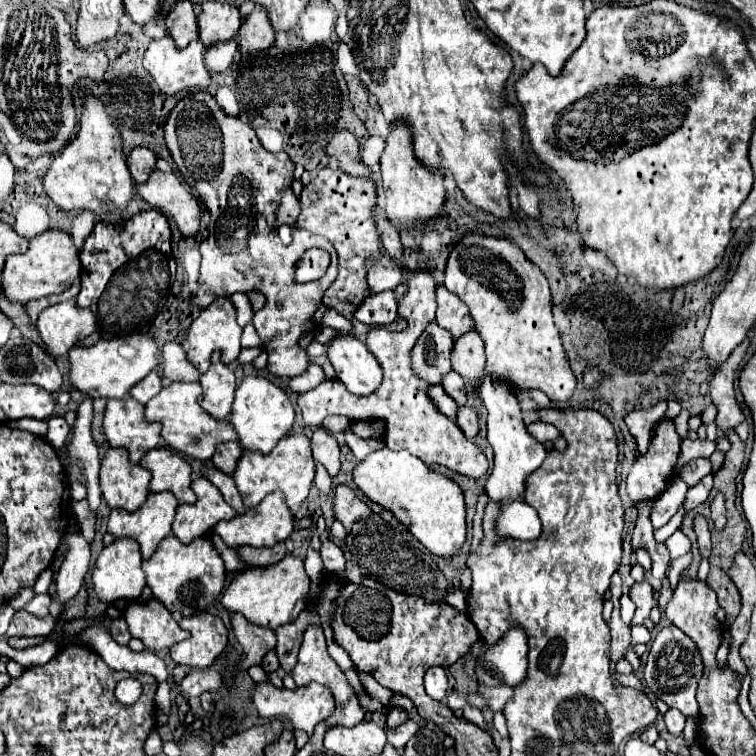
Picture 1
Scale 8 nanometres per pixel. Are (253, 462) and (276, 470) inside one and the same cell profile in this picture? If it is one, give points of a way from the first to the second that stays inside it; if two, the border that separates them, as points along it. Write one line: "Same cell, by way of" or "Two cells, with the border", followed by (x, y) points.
Same cell, by way of (266, 463)

